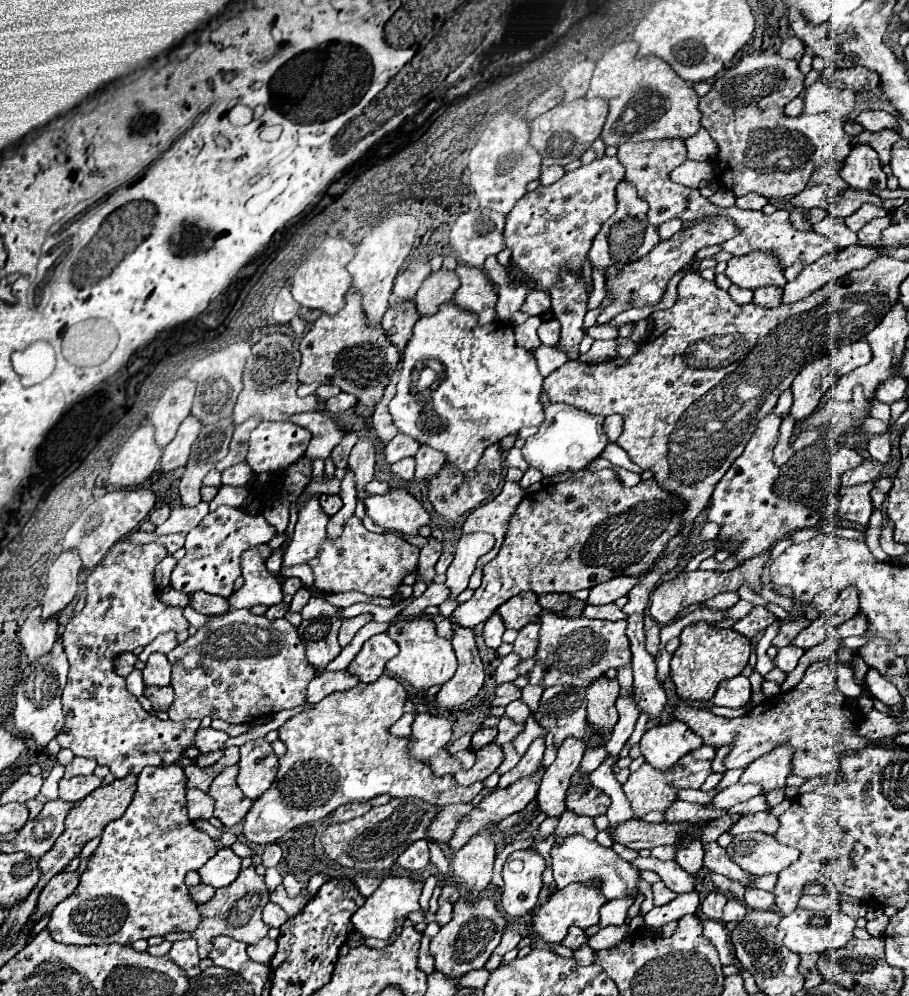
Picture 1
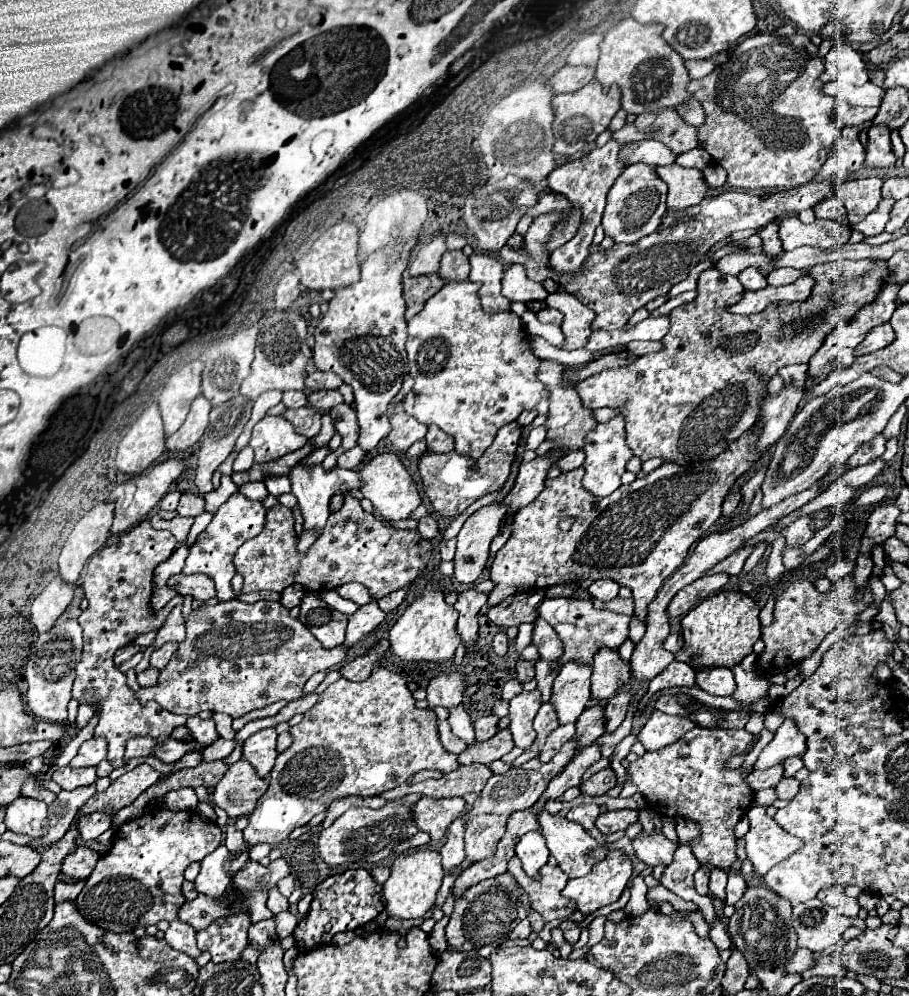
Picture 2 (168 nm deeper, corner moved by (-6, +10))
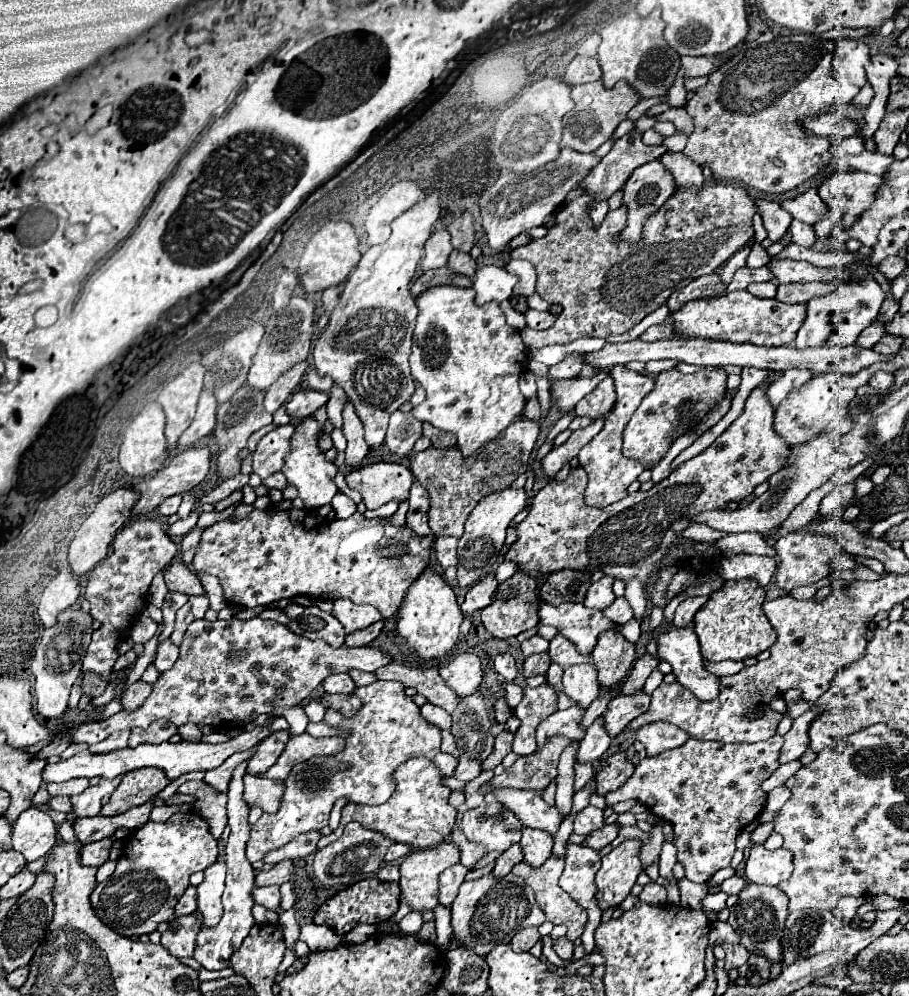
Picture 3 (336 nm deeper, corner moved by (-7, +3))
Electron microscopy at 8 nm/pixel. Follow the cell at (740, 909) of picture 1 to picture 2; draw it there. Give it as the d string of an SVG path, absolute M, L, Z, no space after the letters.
M729 872L729 882L727 882L727 900L725 904L735 904L747 890L747 882L741 874Z

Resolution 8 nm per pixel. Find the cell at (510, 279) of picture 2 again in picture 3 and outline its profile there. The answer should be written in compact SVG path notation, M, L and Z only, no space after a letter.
M512 259L506 269L510 273L516 273L520 277L518 285L514 287L514 295L522 295L522 297L530 297L536 289L536 271L534 271L534 265L530 265L528 261L516 261Z

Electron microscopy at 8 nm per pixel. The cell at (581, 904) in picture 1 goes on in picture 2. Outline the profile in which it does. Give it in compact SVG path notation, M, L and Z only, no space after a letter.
M611 850L607 858L597 862L587 876L569 880L563 888L563 896L575 902L577 912L593 914L619 900L631 874L631 860L621 850Z

